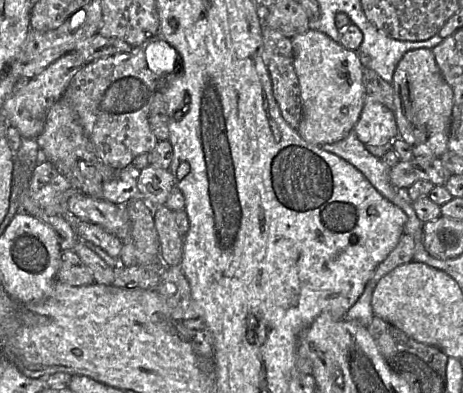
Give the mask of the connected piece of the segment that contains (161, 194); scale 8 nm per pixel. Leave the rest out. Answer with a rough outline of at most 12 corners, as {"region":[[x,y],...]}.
{"region":[[148,165],[137,171],[140,198],[164,206],[174,187],[169,169]]}

